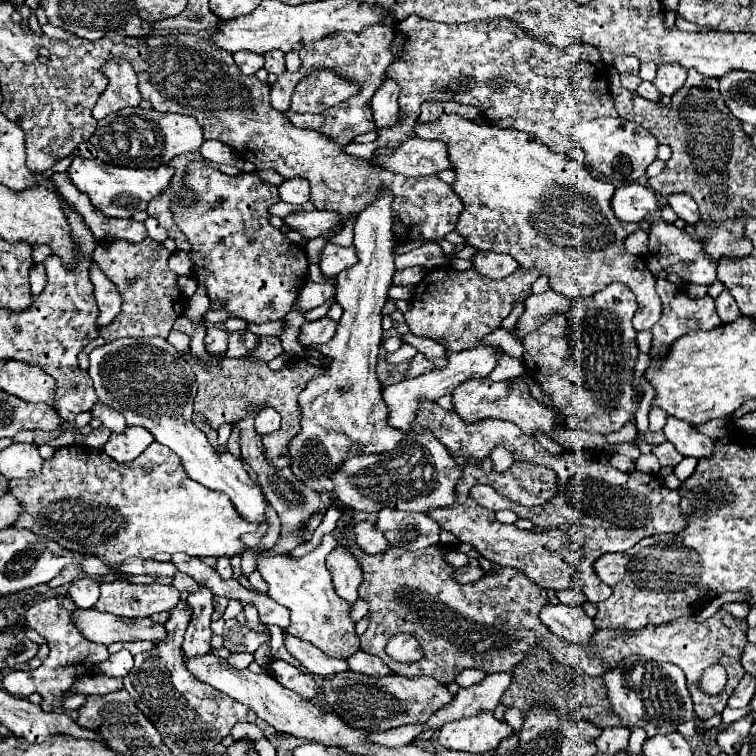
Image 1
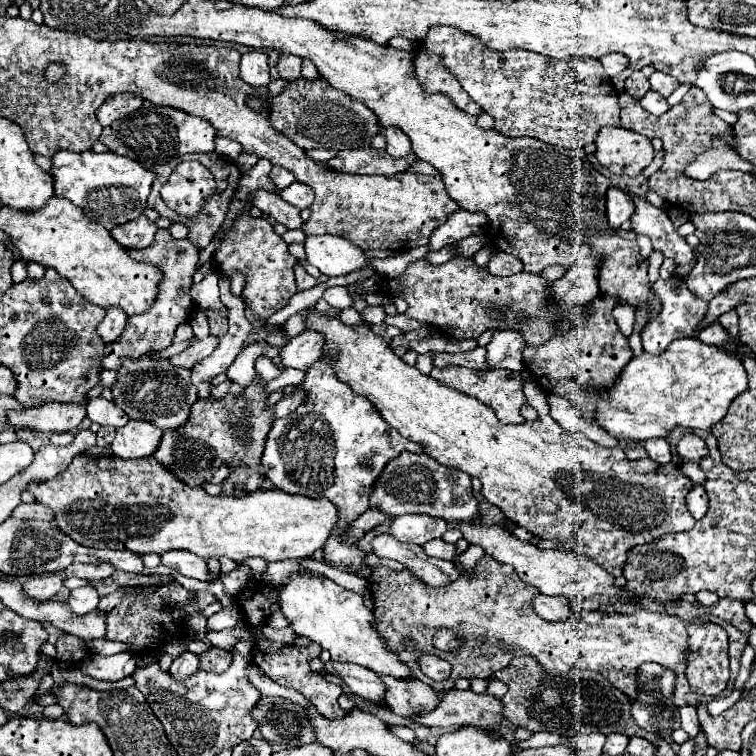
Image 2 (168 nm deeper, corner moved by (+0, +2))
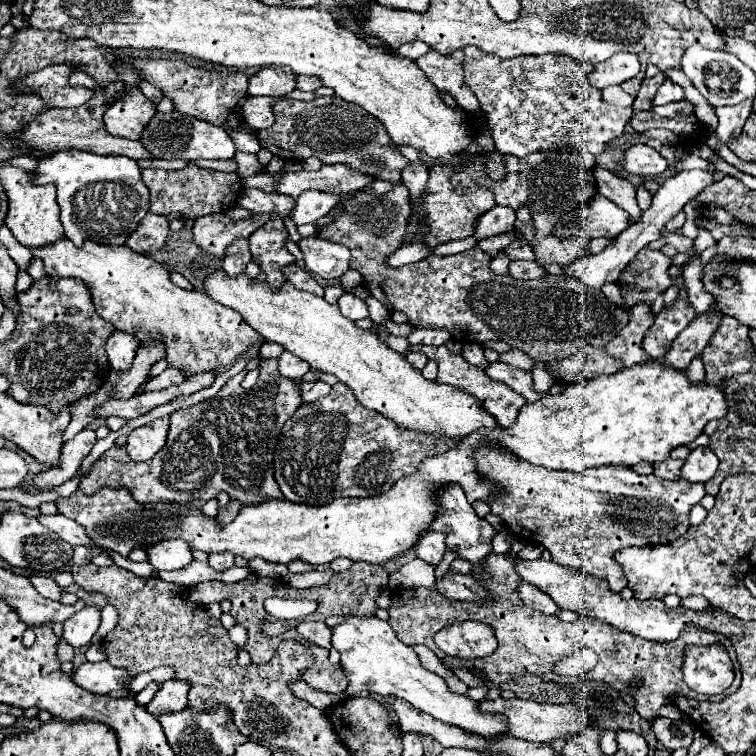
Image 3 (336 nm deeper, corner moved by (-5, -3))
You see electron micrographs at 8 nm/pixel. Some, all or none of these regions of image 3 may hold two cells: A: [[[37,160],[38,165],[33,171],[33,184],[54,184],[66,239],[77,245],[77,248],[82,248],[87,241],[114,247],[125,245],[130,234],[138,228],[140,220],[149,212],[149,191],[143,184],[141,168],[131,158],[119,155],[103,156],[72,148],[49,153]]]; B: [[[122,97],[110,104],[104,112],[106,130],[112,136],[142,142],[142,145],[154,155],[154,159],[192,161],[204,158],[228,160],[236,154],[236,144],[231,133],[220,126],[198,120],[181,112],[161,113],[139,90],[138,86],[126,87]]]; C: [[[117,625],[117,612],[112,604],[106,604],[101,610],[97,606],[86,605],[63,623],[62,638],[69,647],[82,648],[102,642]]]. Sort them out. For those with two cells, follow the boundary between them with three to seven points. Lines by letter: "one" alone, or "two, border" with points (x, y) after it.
A: one
B: two, border (156, 110), (143, 128), (139, 141)
C: two, border (101, 610), (100, 621), (90, 640), (91, 642)

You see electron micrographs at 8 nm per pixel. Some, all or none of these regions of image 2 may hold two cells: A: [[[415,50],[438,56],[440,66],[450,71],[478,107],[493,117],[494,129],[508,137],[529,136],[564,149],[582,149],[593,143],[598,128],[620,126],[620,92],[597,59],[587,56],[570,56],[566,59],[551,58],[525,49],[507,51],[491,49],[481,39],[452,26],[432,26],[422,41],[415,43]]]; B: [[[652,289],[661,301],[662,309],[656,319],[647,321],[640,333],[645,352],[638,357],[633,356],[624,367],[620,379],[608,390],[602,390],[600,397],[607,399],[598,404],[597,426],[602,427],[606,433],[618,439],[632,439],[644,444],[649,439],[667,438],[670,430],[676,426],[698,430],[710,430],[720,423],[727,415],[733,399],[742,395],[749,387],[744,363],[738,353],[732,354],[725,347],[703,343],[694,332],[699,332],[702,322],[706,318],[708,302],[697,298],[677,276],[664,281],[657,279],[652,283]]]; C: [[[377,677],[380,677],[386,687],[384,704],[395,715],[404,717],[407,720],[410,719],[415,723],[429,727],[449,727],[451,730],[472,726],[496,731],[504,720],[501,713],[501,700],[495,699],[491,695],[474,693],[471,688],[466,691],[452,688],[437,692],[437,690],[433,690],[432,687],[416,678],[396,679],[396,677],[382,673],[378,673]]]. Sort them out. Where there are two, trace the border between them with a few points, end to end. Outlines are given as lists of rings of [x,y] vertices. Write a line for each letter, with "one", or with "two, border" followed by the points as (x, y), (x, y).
A: one
B: two, border (692, 336), (684, 336), (673, 340), (663, 352), (658, 354), (645, 352)
C: two, border (441, 692), (437, 699), (437, 704), (431, 710), (421, 711), (409, 718)

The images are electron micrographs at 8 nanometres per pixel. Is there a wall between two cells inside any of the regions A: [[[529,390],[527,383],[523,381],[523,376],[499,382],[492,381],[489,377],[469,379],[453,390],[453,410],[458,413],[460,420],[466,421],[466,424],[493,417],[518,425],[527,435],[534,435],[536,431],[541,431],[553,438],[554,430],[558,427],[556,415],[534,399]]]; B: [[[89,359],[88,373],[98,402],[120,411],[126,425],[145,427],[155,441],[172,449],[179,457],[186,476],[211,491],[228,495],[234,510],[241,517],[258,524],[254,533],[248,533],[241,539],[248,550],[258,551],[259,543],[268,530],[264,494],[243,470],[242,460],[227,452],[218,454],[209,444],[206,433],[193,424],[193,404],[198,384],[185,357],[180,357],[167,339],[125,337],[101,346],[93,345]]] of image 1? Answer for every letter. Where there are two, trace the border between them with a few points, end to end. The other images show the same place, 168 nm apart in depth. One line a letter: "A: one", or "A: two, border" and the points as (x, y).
A: one
B: one

